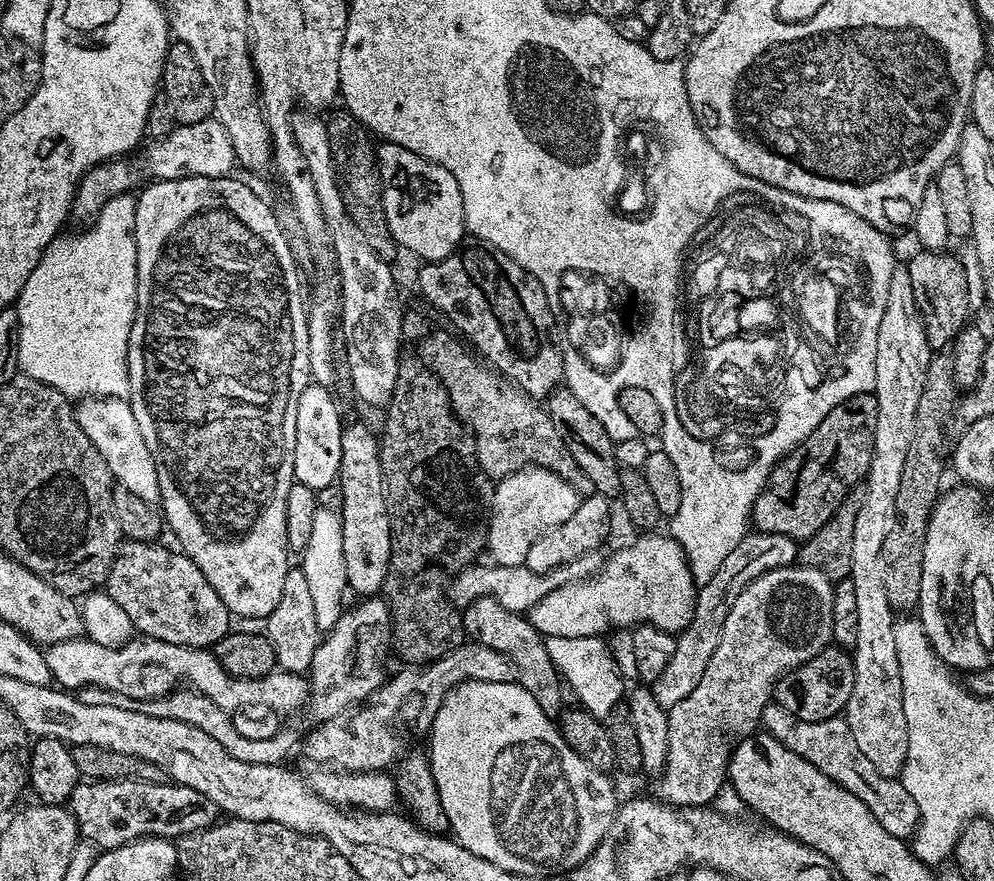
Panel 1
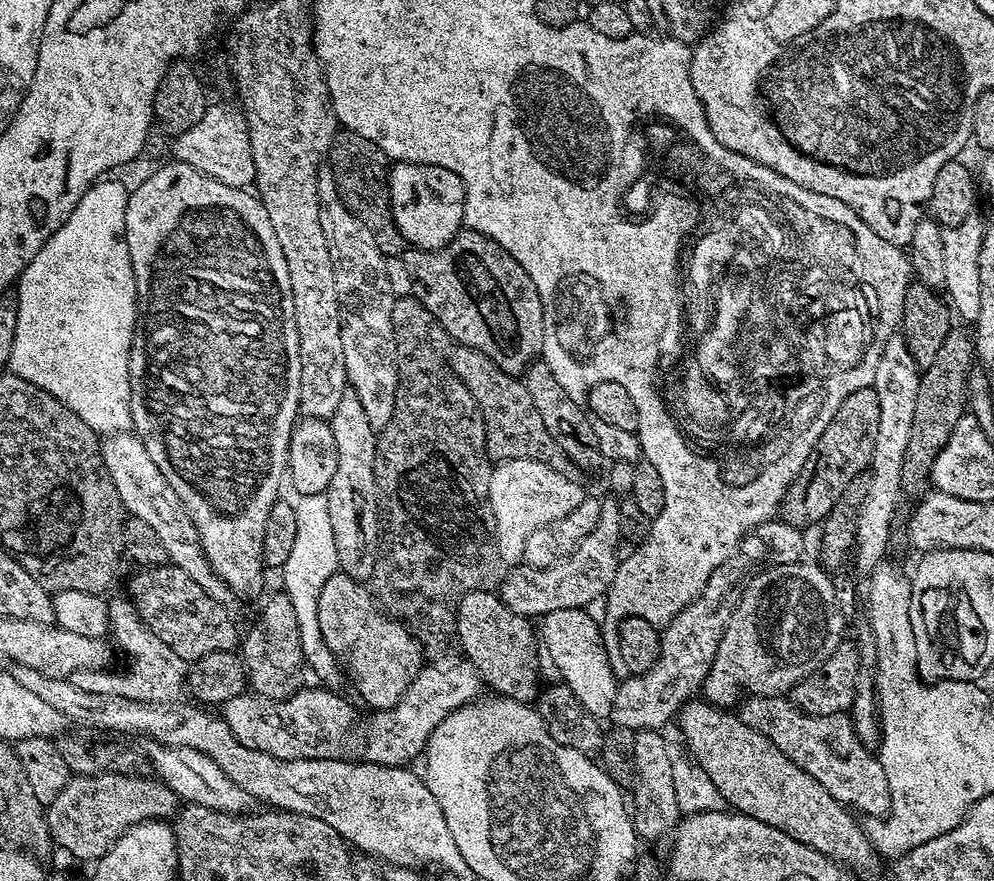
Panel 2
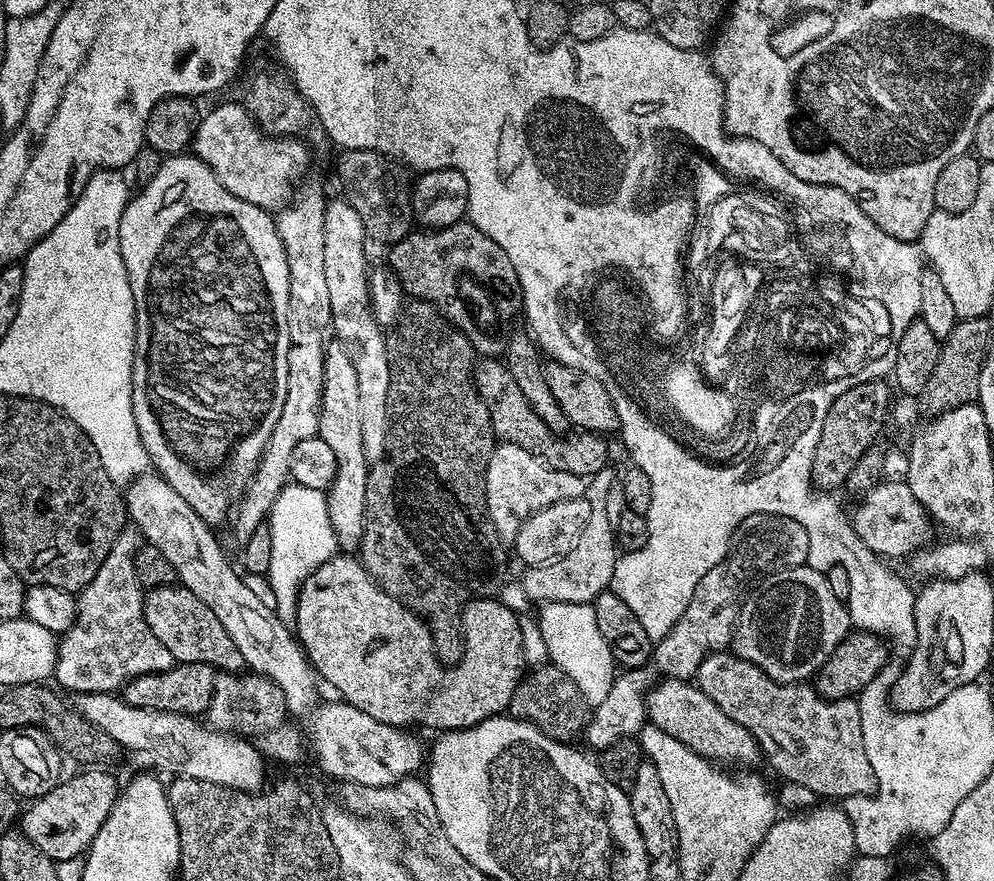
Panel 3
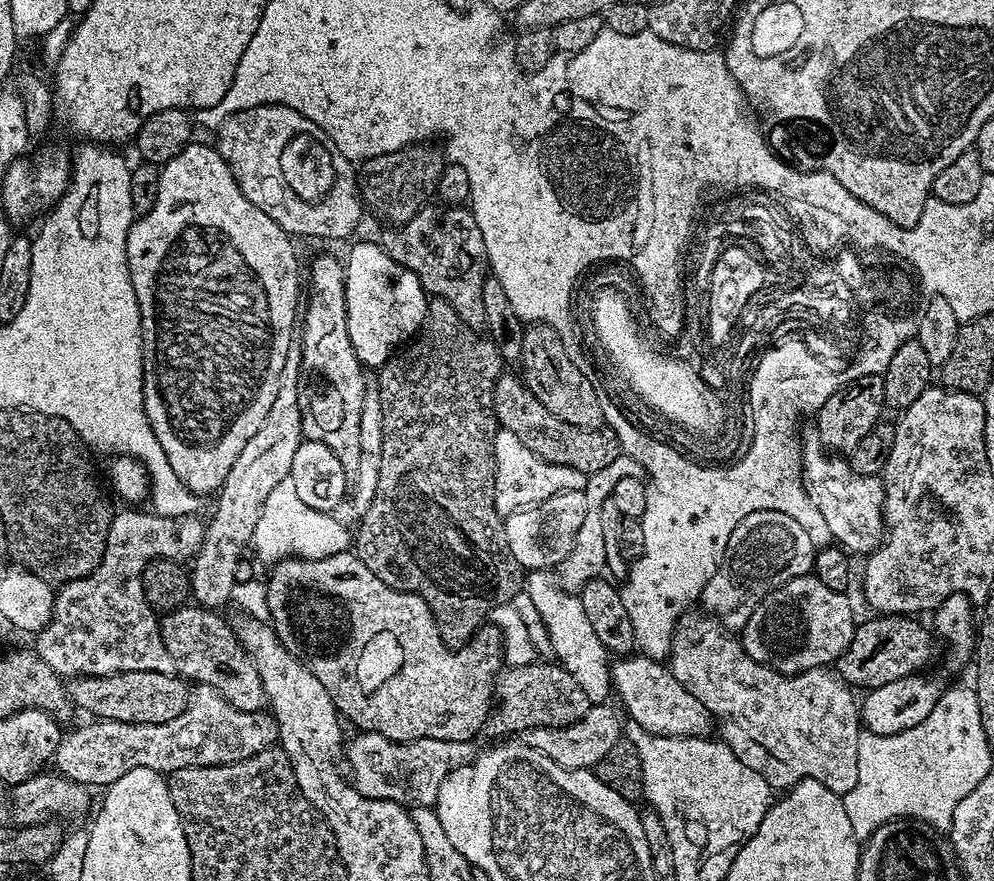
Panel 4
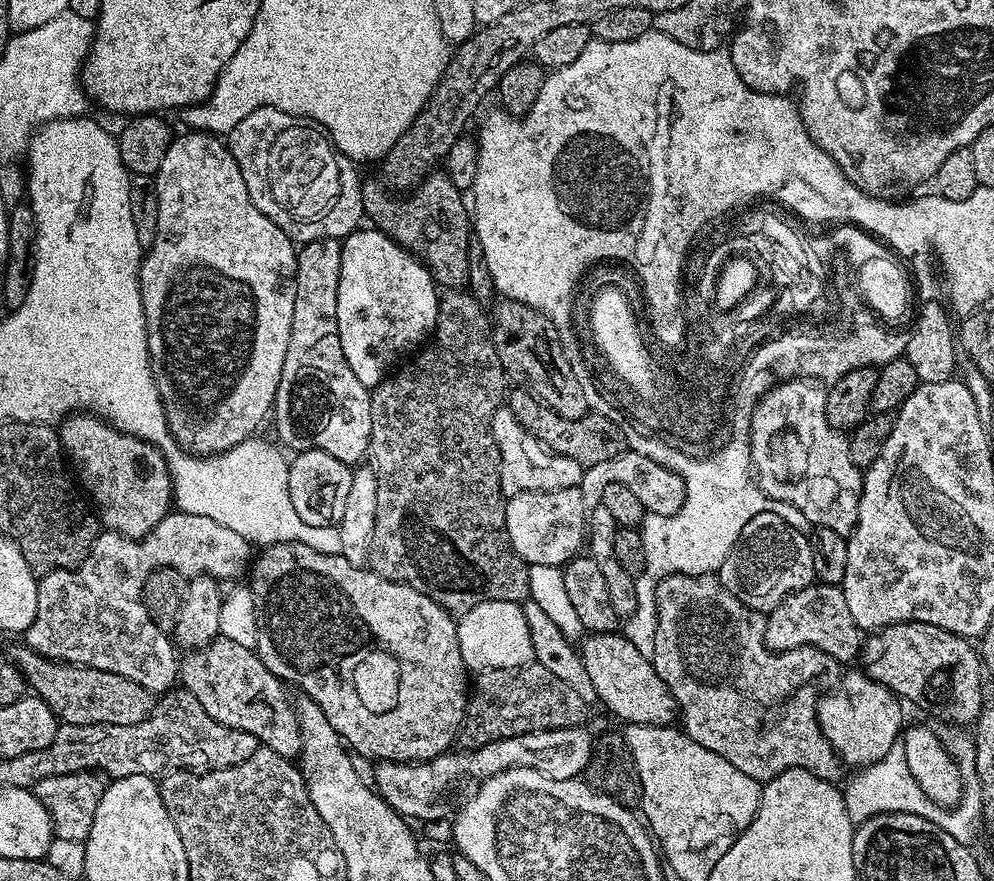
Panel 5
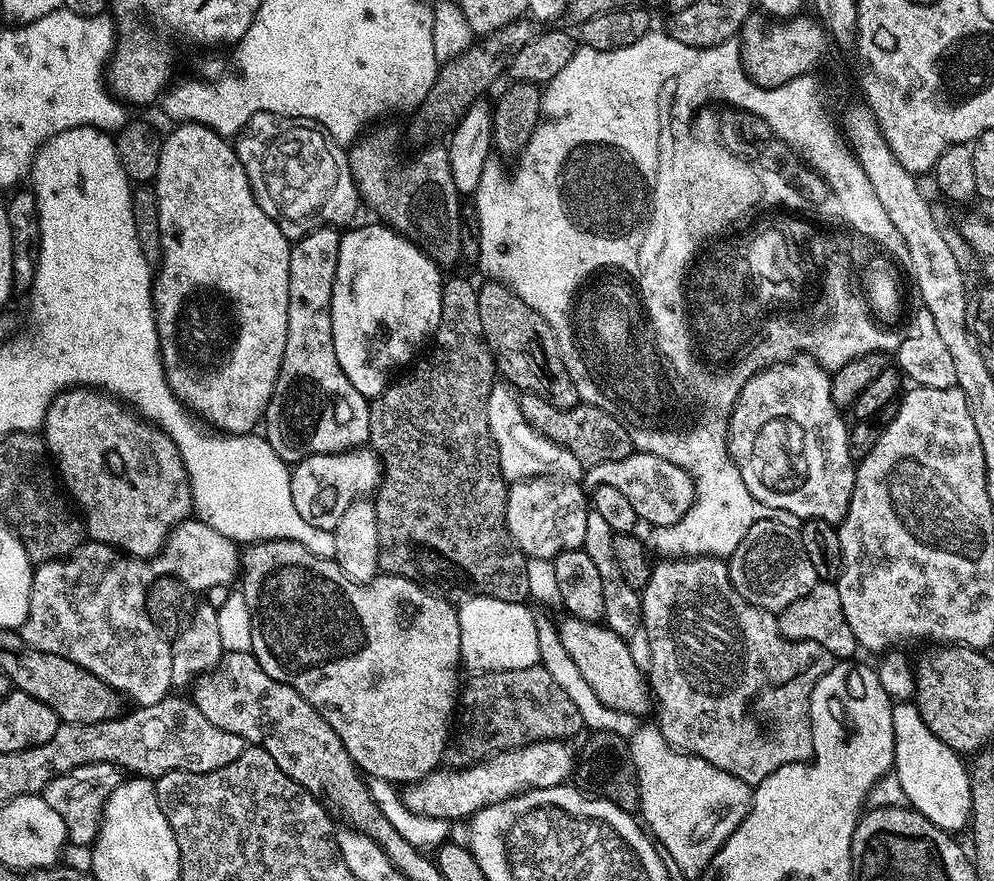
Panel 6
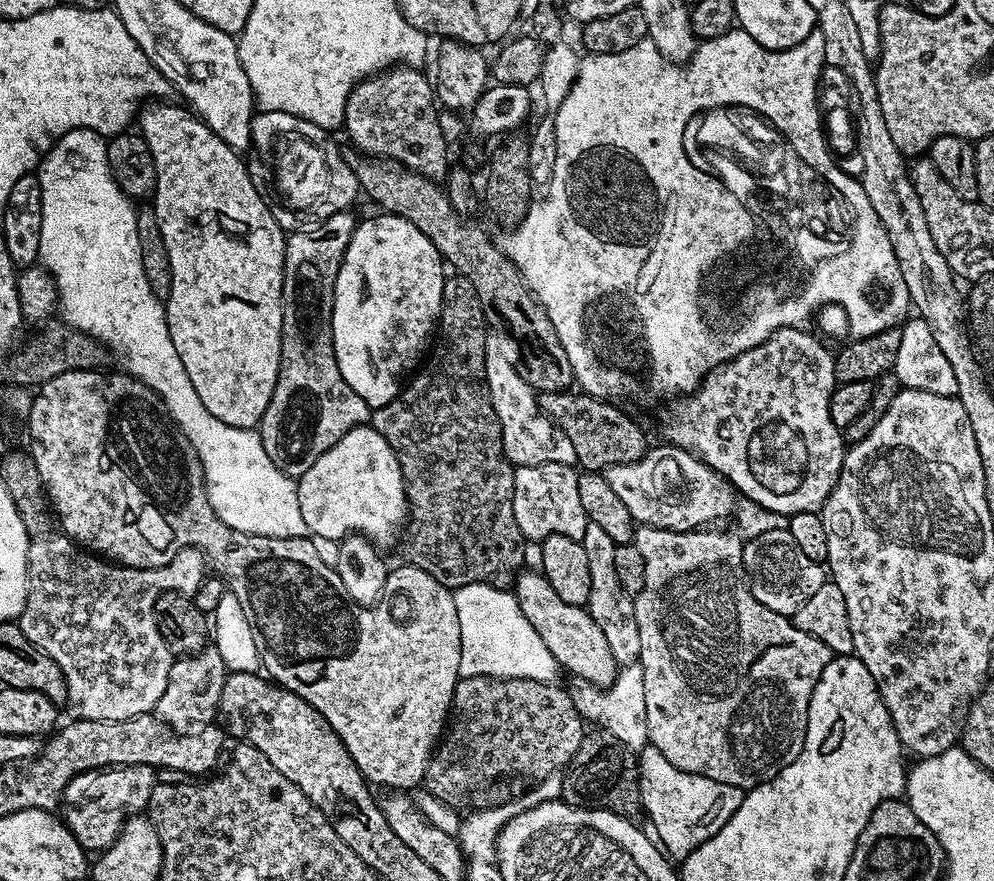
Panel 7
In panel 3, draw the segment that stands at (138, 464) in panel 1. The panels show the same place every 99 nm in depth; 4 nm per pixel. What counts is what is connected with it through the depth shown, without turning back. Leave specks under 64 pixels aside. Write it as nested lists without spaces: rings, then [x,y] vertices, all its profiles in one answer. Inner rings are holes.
[[[159,474],[139,476],[137,480],[132,481],[126,494],[131,523],[138,529],[141,537],[147,543],[154,544],[156,548],[162,550],[162,554],[166,554],[166,558],[170,558],[170,566],[174,566],[179,583],[183,587],[189,588],[198,599],[206,602],[210,606],[210,610],[214,610],[214,614],[218,614],[218,622],[222,622],[222,626],[226,626],[226,632],[230,634],[232,641],[238,646],[245,665],[249,669],[252,667],[254,671],[260,672],[256,674],[268,679],[285,695],[287,711],[293,717],[294,715],[307,717],[318,704],[318,699],[316,700],[316,679],[318,680],[318,676],[315,668],[308,659],[297,635],[288,630],[289,625],[276,615],[275,609],[270,607],[269,601],[267,599],[264,601],[247,584],[248,580],[239,572],[240,577],[228,565],[228,560],[216,542],[215,534],[212,533],[215,532],[213,525],[207,524],[190,506],[190,502],[186,502],[186,498],[182,498],[182,494],[178,494],[178,490],[174,490],[174,486],[166,483],[164,477]]]

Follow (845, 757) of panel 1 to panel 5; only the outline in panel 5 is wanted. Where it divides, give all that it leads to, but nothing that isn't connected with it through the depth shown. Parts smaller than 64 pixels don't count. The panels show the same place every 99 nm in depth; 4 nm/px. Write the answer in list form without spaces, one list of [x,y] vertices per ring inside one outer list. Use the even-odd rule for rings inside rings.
[[[673,574],[673,576],[665,576],[656,585],[656,633],[654,634],[654,654],[650,659],[658,678],[662,678],[662,682],[666,682],[670,694],[674,694],[678,716],[682,721],[682,731],[694,742],[706,746],[706,750],[714,750],[714,754],[726,758],[726,762],[730,762],[730,766],[738,766],[738,770],[742,770],[742,774],[750,774],[750,778],[761,782],[773,780],[775,776],[791,768],[801,768],[823,780],[839,781],[842,761],[833,750],[831,742],[825,738],[824,731],[820,729],[820,723],[816,720],[816,706],[821,693],[841,675],[841,661],[835,660],[821,648],[811,648],[810,646],[802,646],[785,652],[774,652],[766,646],[765,634],[765,613],[756,612],[750,606],[738,602],[738,598],[734,598],[734,594],[730,594],[730,590],[726,590],[715,575]]]

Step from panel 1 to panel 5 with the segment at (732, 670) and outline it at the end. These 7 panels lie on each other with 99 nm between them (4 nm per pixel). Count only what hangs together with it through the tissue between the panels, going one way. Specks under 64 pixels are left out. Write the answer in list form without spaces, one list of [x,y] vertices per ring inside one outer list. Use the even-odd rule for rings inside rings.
[[[813,582],[808,588],[791,592],[781,604],[766,616],[766,646],[774,652],[785,652],[802,646],[821,648],[835,660],[854,661],[861,655],[862,632],[850,618],[843,587]]]

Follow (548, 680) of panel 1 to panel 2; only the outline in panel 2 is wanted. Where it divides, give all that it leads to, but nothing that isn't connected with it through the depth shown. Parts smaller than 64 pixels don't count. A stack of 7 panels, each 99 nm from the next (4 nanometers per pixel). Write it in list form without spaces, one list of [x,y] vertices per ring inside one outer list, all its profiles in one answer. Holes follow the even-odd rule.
[[[470,590],[460,599],[456,611],[456,635],[463,655],[476,665],[480,679],[496,694],[510,694],[514,700],[535,701],[540,695],[542,677],[536,657],[538,643],[534,624],[527,616],[514,614],[495,591]]]

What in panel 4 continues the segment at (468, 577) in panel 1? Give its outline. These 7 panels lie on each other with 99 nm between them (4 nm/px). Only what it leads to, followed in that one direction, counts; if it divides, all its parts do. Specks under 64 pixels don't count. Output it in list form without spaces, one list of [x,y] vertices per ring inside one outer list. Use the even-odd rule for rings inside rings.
[[[620,455],[610,462],[610,466],[603,470],[591,473],[584,487],[583,494],[586,498],[586,519],[582,521],[582,526],[578,530],[578,538],[566,554],[566,558],[554,570],[557,584],[565,588],[568,592],[578,594],[586,586],[586,582],[599,580],[605,575],[604,566],[604,539],[602,538],[602,502],[610,499],[614,490],[614,482],[619,482],[621,478],[630,478],[631,476],[644,476],[644,467],[634,458],[626,455]]]

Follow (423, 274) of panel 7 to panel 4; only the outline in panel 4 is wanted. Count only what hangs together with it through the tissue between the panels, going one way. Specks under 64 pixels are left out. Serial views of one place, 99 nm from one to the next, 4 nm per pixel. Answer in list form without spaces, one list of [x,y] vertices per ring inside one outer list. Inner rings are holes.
[[[375,243],[372,244],[356,244],[349,250],[349,256],[346,256],[346,263],[344,266],[344,285],[346,286],[346,322],[350,330],[350,342],[354,346],[356,355],[360,357],[361,365],[365,369],[373,370],[379,369],[388,360],[391,360],[394,355],[394,350],[401,347],[400,340],[406,342],[411,341],[423,329],[424,315],[428,309],[429,297],[426,295],[424,288],[421,284],[416,283],[416,277],[409,274],[405,268],[402,268],[398,262],[394,262],[390,258],[390,254],[386,254],[383,250],[378,250]]]

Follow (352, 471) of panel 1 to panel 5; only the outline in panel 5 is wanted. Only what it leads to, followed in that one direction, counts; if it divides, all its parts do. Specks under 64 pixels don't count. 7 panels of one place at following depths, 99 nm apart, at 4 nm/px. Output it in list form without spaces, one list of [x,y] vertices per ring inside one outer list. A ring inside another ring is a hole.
[[[311,240],[296,253],[294,322],[286,362],[282,362],[274,417],[278,435],[287,434],[288,420],[301,420],[300,428],[311,447],[321,448],[338,462],[356,466],[368,456],[372,398],[370,389],[362,386],[350,370],[338,338],[338,278],[343,253],[340,240]]]

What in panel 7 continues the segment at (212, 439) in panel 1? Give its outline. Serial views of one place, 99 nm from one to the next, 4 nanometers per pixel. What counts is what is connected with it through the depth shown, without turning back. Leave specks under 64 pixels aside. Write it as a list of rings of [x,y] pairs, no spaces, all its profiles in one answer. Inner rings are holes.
[[[148,102],[138,113],[138,131],[150,146],[150,154],[154,154],[156,167],[156,191],[154,207],[158,226],[161,228],[162,240],[169,254],[173,272],[173,284],[164,305],[166,322],[170,330],[170,342],[174,342],[174,350],[178,350],[178,358],[182,358],[182,366],[186,366],[186,374],[190,374],[190,382],[194,382],[194,390],[198,390],[198,398],[202,398],[202,406],[214,414],[214,418],[222,418],[226,426],[255,429],[266,414],[266,406],[274,394],[276,379],[280,373],[280,347],[282,346],[282,282],[284,281],[284,242],[285,229],[280,227],[274,218],[269,201],[260,197],[248,168],[243,164],[241,153],[235,152],[218,134],[208,129],[207,124],[187,107],[179,108],[172,102]]]

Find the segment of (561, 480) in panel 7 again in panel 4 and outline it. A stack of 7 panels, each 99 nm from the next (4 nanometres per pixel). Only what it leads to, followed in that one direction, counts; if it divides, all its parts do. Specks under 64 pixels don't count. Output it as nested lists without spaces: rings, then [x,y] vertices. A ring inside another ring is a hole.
[[[563,492],[546,498],[546,502],[533,504],[504,517],[506,542],[510,542],[510,551],[518,558],[525,570],[555,570],[570,554],[578,538],[578,530],[586,519],[586,498],[583,492]]]

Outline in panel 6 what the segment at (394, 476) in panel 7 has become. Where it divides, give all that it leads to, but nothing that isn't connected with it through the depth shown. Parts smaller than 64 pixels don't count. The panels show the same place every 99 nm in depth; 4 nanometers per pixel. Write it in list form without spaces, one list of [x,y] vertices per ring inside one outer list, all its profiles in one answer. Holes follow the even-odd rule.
[[[368,446],[353,448],[351,452],[322,452],[305,457],[297,468],[291,469],[290,498],[294,498],[294,510],[298,510],[298,514],[310,522],[310,526],[318,526],[327,532],[336,529],[338,518],[342,518],[342,514],[346,514],[346,510],[350,510],[356,500],[375,493],[382,479],[382,461]]]

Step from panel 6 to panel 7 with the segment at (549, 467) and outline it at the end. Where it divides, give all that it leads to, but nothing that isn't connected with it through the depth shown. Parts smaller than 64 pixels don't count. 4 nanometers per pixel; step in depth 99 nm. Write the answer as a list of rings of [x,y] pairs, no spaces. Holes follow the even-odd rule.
[[[507,330],[499,331],[486,331],[486,382],[488,383],[490,402],[494,406],[494,414],[498,414],[498,422],[502,426],[502,446],[506,458],[516,468],[542,466],[543,464],[575,465],[576,455],[574,454],[574,445],[570,443],[570,438],[566,438],[566,434],[562,434],[558,425],[538,406],[536,389],[530,387],[528,379],[518,367],[522,360],[520,341],[516,340]]]

